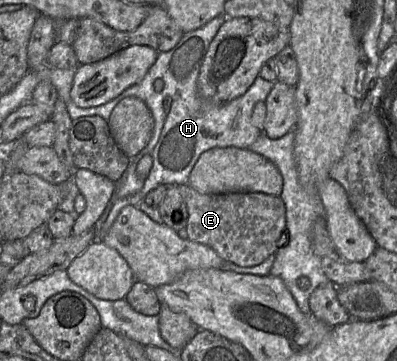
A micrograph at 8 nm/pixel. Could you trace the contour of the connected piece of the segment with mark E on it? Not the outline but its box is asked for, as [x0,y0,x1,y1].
[179,183,286,267]

